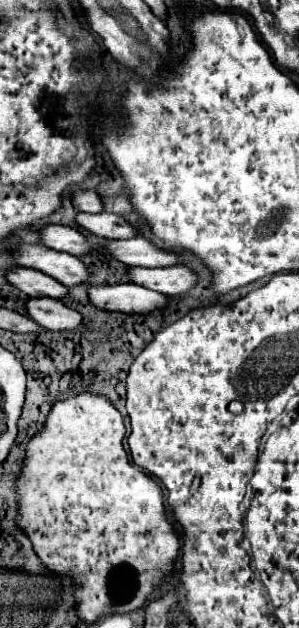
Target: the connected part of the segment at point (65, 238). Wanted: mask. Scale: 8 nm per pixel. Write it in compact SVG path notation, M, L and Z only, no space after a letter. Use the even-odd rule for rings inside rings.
M44 225L40 231L40 243L54 251L64 251L70 255L84 255L88 251L84 235L74 227L62 227L62 225Z

